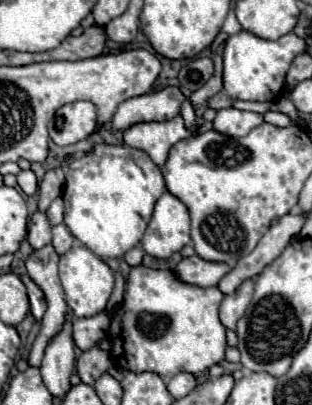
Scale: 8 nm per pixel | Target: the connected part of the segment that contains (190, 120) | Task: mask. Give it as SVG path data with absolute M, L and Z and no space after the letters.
M184 101L184 105L182 105L182 119L184 119L188 131L198 129L198 125L196 125L196 113L194 113L194 109L192 109L192 105L188 101Z

